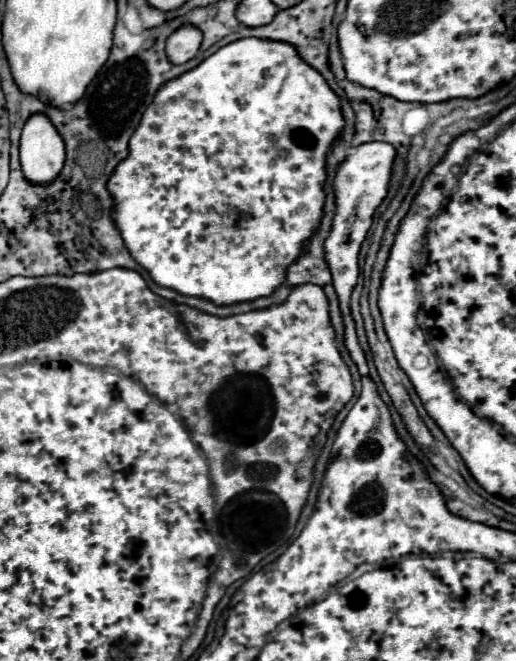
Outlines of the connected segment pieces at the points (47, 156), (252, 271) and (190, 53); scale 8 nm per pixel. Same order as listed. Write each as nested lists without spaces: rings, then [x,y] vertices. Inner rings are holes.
[[[34,114],[22,128],[20,162],[26,180],[50,184],[64,166],[64,140],[48,116]]]
[[[258,38],[230,42],[200,62],[196,68],[180,74],[174,80],[168,80],[142,114],[142,120],[130,138],[128,156],[118,162],[118,168],[114,168],[110,180],[106,182],[110,196],[114,196],[114,226],[120,230],[130,256],[148,270],[158,286],[176,290],[184,296],[206,298],[216,306],[232,306],[240,302],[252,302],[262,296],[272,296],[274,290],[282,286],[282,272],[286,272],[286,268],[298,260],[298,252],[302,252],[302,240],[306,240],[306,236],[318,228],[318,220],[322,220],[322,204],[326,202],[326,192],[322,188],[326,182],[326,156],[340,138],[344,124],[346,120],[340,110],[340,98],[332,92],[324,76],[316,68],[310,68],[310,64],[306,64],[302,56],[294,52],[292,44]],[[284,150],[288,154],[280,156]],[[236,208],[242,212],[240,218],[234,216]]]
[[[190,24],[178,28],[166,42],[166,54],[172,64],[184,64],[196,56],[202,44],[202,30]]]

